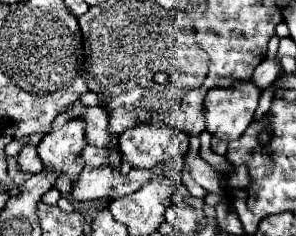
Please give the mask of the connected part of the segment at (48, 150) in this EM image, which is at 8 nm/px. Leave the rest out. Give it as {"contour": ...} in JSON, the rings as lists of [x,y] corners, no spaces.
{"contour":[[[70,118],[64,126],[54,128],[38,144],[38,154],[44,166],[58,166],[60,174],[68,174],[72,182],[76,180],[82,162],[82,150],[88,146],[84,136],[86,122],[82,118]]]}

